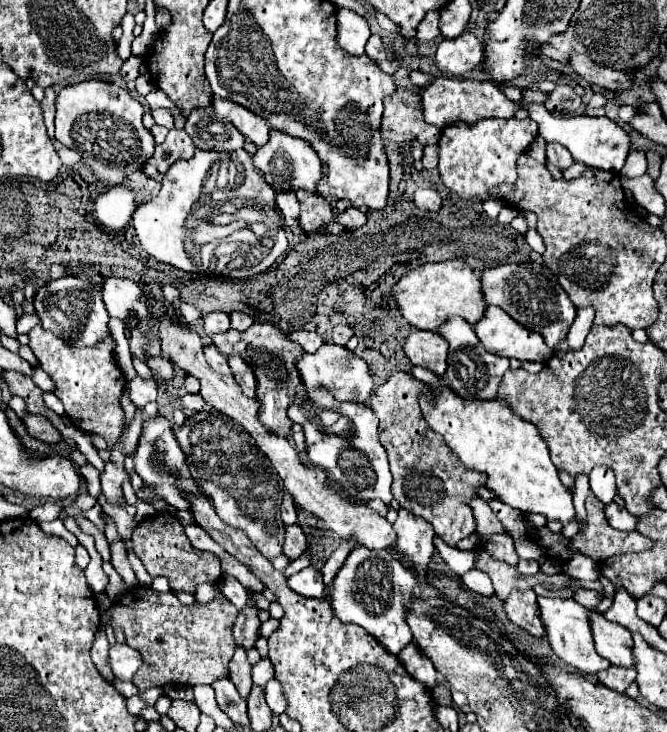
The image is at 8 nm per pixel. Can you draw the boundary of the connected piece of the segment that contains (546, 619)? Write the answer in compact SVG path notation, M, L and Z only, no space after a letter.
M538 597L538 609L540 609L540 619L546 629L548 643L552 651L570 667L578 669L584 675L594 675L606 667L610 667L608 659L602 659L594 651L594 641L590 633L590 611L582 605L578 605L574 599L548 599L548 597Z

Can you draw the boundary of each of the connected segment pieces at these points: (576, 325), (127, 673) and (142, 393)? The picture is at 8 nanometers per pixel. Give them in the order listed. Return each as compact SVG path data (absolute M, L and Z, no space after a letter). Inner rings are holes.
M576 307L576 319L570 325L566 339L560 341L554 347L554 351L572 351L572 349L582 347L588 331L592 327L592 321L594 321L594 309L592 307Z
M116 643L116 645L110 645L108 649L108 663L116 679L130 681L138 671L138 667L142 665L142 657L136 649Z
M134 377L130 381L130 401L136 403L136 407L144 407L148 401L157 399L158 386L150 379L142 379L142 377Z

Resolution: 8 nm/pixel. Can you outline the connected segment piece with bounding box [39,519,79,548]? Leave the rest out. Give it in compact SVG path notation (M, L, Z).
M55 519L50 522L43 522L39 524L40 528L49 535L56 535L64 538L74 548L78 545L79 541L76 536L70 533L60 519Z

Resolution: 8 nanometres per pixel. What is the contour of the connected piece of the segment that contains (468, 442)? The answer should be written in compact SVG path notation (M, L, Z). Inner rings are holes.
M450 387L440 393L432 389L432 395L434 399L418 395L426 423L446 439L448 447L466 467L486 473L486 487L502 503L522 513L542 513L548 521L558 519L564 525L574 519L572 495L558 479L558 469L550 461L546 441L532 423L520 419L502 399L462 399Z

